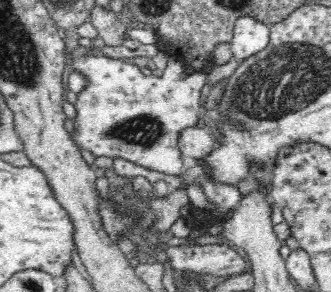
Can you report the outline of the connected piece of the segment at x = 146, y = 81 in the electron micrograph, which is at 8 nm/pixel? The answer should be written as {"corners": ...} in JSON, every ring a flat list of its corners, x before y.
{"corners":[[84,51,77,53,72,67,82,70,88,76,89,85,84,92,78,93,74,104,77,119,74,122,74,133,70,135,80,149,88,150,95,157,122,158,153,171,183,174,182,154,177,144,178,134,186,127,195,126,200,119,200,95,206,82,204,71,197,71,194,75,182,79,185,71,184,60,170,56,163,74,157,77,143,74,139,67,122,59,87,55]]}

